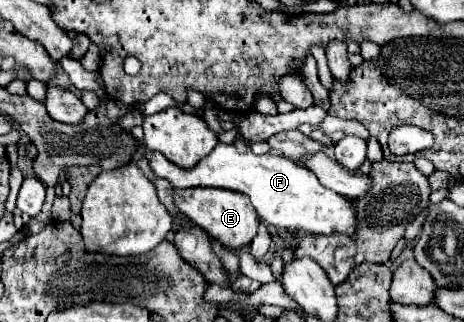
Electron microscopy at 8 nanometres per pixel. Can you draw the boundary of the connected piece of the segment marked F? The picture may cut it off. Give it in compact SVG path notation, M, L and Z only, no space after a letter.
M236 139L230 145L218 143L216 149L208 157L204 157L204 161L200 161L194 169L180 169L178 165L172 165L172 161L168 161L162 153L146 149L144 141L136 143L138 147L142 147L142 155L148 159L152 173L166 179L174 189L222 187L244 193L250 197L252 207L256 209L260 219L276 229L304 229L324 235L332 231L356 231L356 209L346 197L324 189L312 171L296 165L286 157L274 157L270 153L254 155L250 151L250 145L246 145L242 139Z

